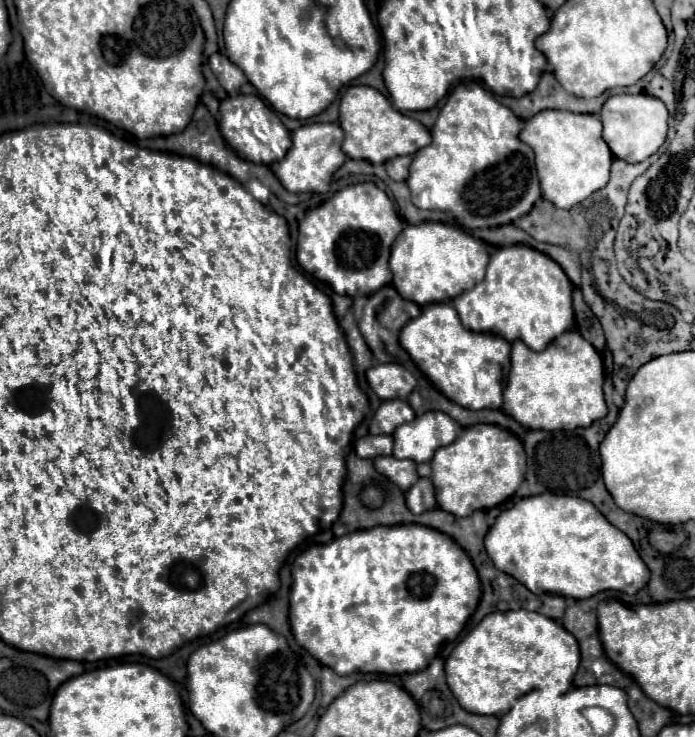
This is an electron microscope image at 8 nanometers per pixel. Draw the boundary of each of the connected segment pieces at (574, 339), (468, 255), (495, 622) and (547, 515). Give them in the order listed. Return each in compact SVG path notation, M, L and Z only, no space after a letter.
M576 330L558 336L546 350L534 352L524 342L512 344L512 370L502 410L528 430L576 430L606 416L602 394L602 360Z
M422 222L416 226L406 226L396 238L390 254L394 288L404 300L416 302L420 306L450 300L474 288L484 278L486 266L488 250L484 242L472 238L464 230L442 222Z
M530 610L494 612L488 614L472 632L468 632L452 650L446 660L446 682L466 712L502 716L504 712L508 712L508 708L512 708L514 700L518 700L526 692L538 690L540 696L559 696L568 692L572 688L572 678L578 670L578 662L578 642L558 622Z
M538 494L518 500L512 508L504 510L494 526L488 530L484 538L484 548L494 562L494 566L518 582L522 582L534 594L556 594L564 598L584 600L604 590L618 590L626 594L636 594L650 580L650 572L646 564L640 560L632 542L624 532L612 526L594 504L574 496L558 496L558 494Z

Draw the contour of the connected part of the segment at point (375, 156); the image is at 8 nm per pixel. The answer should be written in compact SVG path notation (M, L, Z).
M348 86L340 100L340 126L344 130L344 154L372 164L382 164L392 156L414 154L432 142L428 128L398 112L384 94L370 86Z

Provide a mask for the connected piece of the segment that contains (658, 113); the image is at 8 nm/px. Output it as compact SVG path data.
M648 94L610 96L602 106L600 120L604 124L602 138L608 144L608 148L612 150L612 154L620 160L628 160L630 164L650 158L666 140L666 130L668 130L666 104Z

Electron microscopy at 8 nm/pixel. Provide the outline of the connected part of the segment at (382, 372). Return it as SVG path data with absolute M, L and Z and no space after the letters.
M378 364L366 372L368 384L382 400L406 400L416 386L416 378L398 364Z

